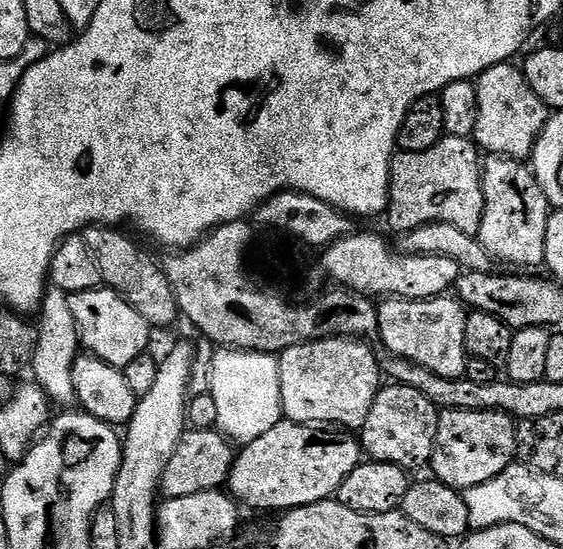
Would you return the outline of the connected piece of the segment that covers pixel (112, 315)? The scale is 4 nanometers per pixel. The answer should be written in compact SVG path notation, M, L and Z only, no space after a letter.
M99 288L69 295L72 315L76 318L81 349L87 354L95 354L100 360L119 368L125 368L136 360L136 356L147 353L150 347L152 328L126 298L121 298L115 290Z

